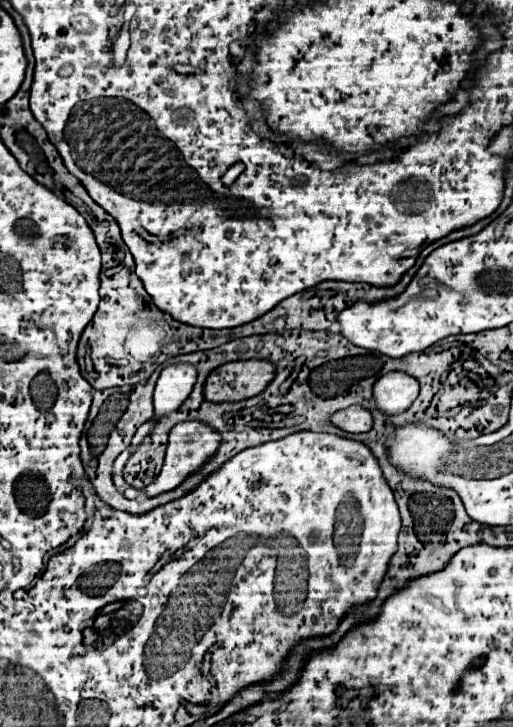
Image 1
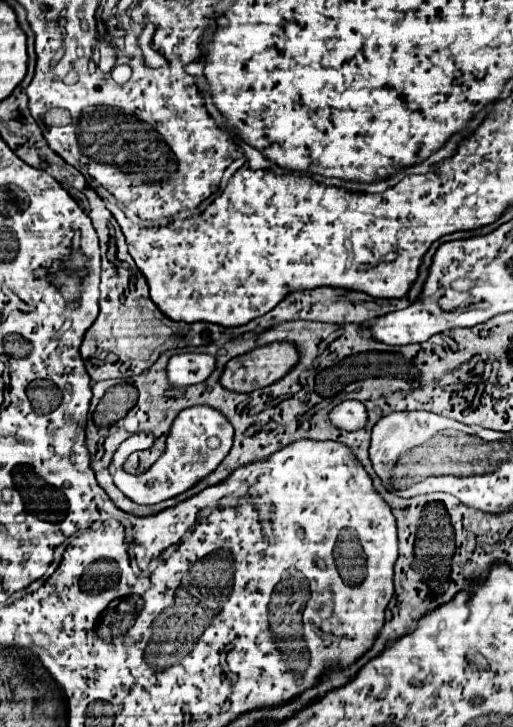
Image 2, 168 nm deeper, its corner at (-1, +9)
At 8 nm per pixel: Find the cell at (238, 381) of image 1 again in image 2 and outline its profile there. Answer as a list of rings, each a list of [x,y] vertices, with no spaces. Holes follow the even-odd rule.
[[[293,344],[259,346],[247,354],[231,358],[221,374],[221,386],[233,392],[253,392],[281,380],[297,364],[297,348]]]

